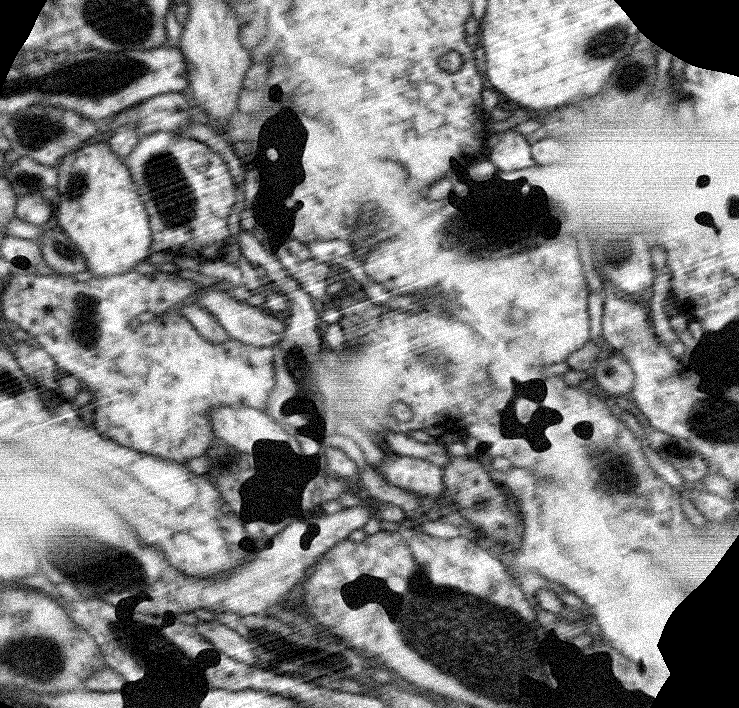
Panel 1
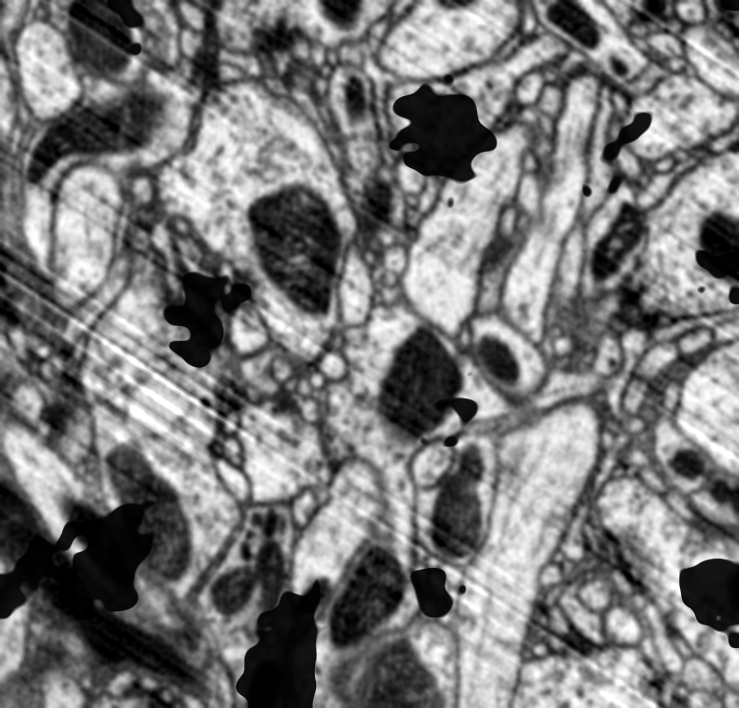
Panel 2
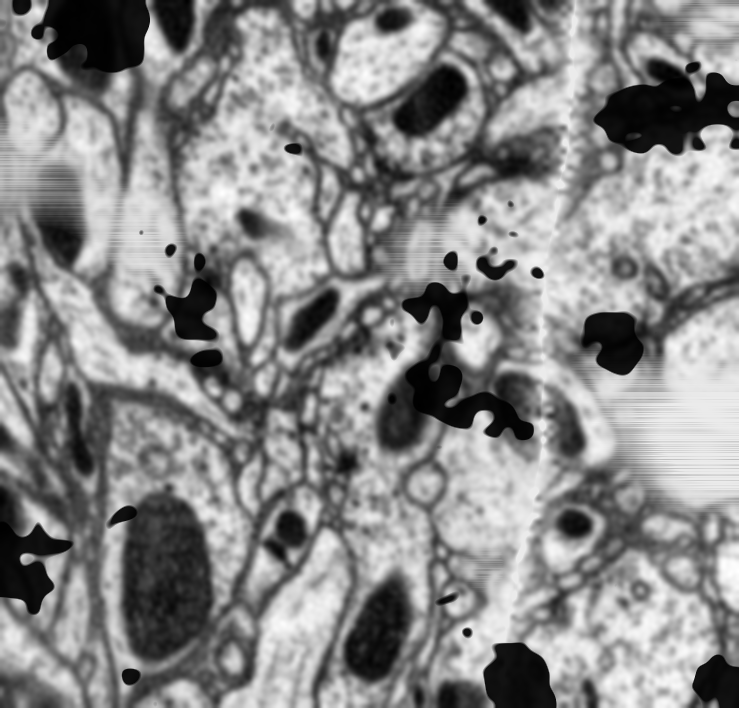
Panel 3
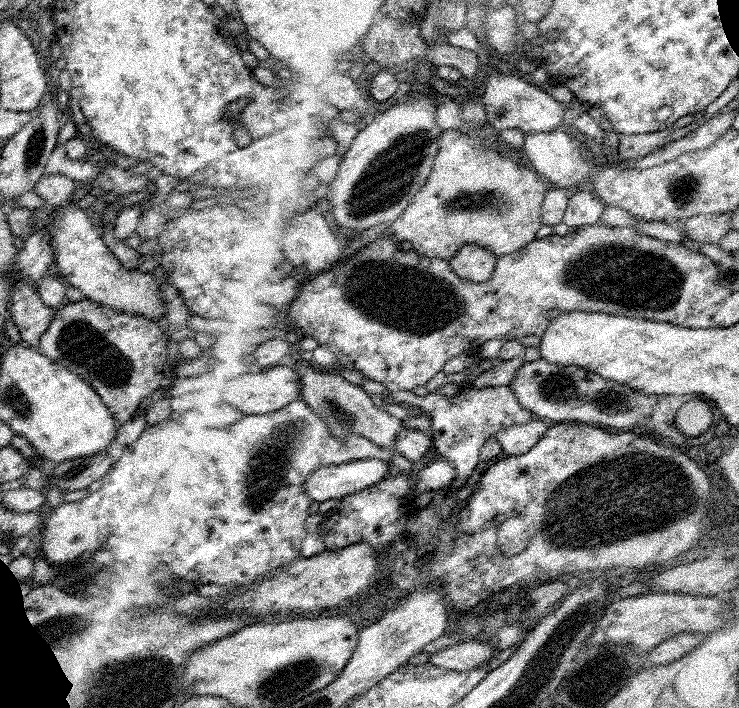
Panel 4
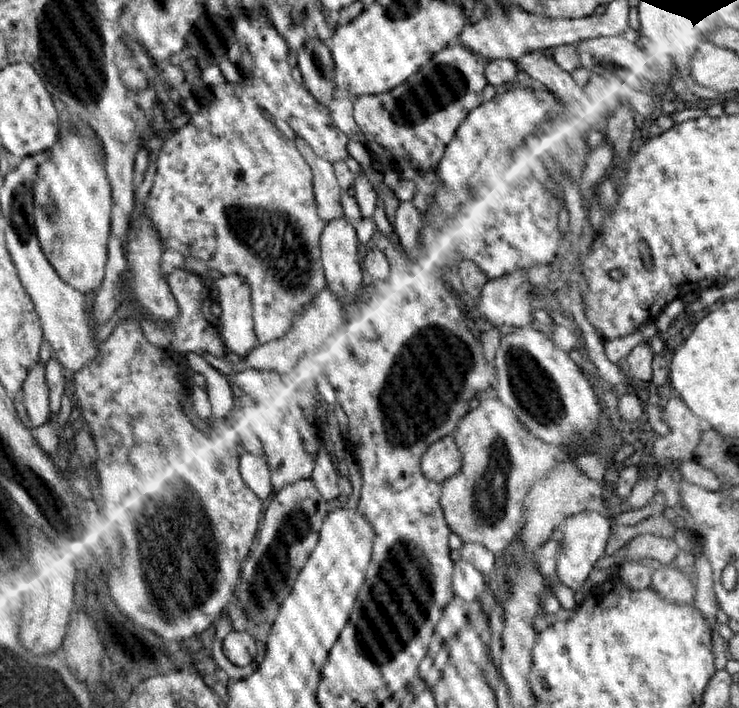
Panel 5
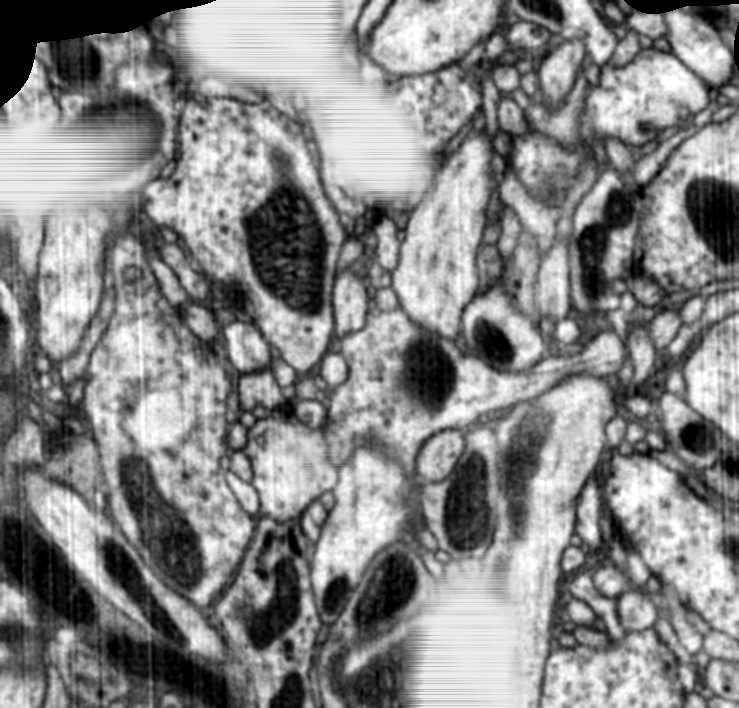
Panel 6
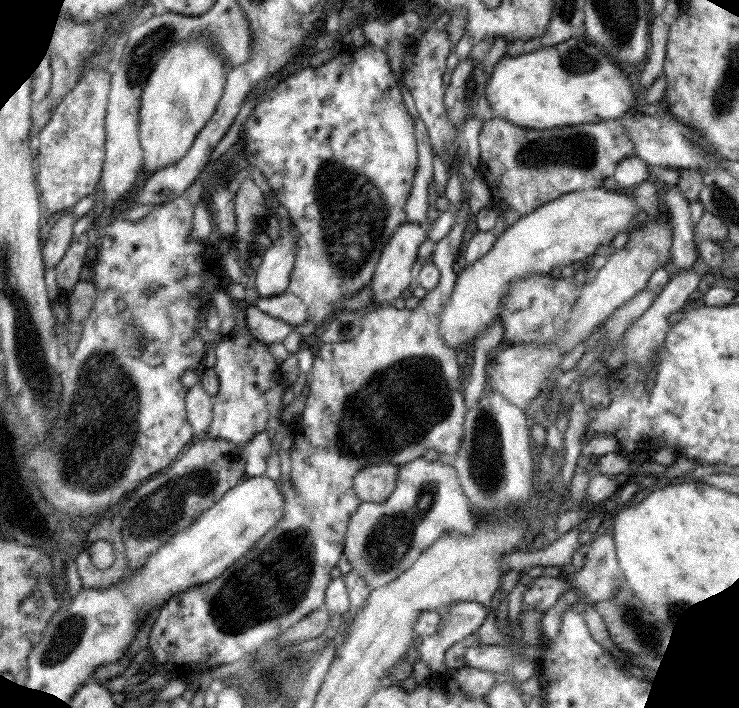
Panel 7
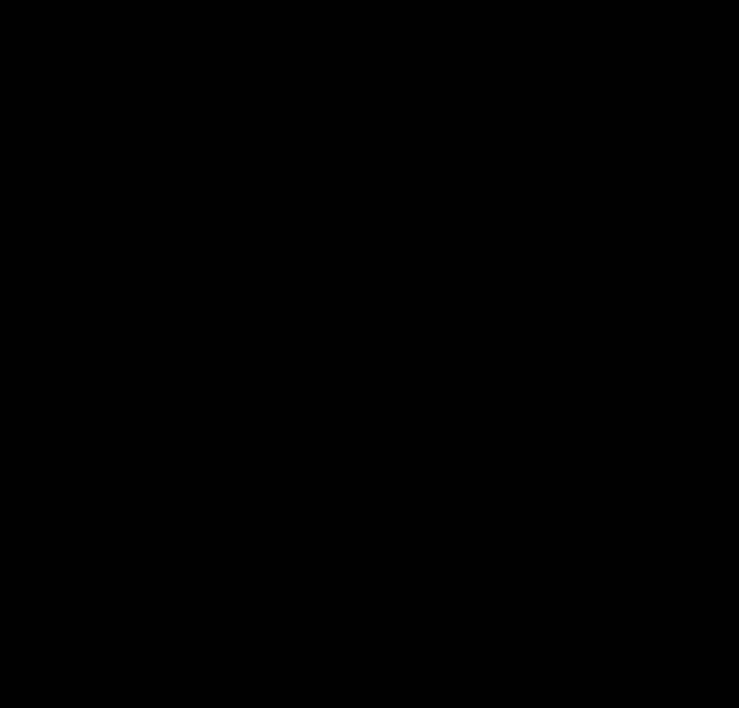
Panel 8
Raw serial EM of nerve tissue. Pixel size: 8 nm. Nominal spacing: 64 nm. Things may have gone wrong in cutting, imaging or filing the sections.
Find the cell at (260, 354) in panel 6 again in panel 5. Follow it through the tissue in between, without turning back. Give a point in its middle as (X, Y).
(239, 329)

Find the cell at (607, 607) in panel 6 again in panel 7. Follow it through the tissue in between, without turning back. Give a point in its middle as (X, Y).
(477, 683)

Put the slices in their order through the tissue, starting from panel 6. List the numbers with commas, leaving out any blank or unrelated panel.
6, 2, 7, 5, 4, 3, 1

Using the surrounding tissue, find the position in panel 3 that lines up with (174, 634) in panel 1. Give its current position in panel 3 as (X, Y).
(35, 311)

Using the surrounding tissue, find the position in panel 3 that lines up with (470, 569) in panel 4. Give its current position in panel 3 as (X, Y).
(130, 412)

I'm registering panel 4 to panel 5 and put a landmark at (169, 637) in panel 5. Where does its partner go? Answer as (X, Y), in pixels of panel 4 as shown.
(700, 488)

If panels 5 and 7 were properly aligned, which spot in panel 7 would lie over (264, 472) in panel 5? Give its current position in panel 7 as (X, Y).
(210, 410)

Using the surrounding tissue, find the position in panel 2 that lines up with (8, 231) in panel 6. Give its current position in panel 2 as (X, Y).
(19, 203)

